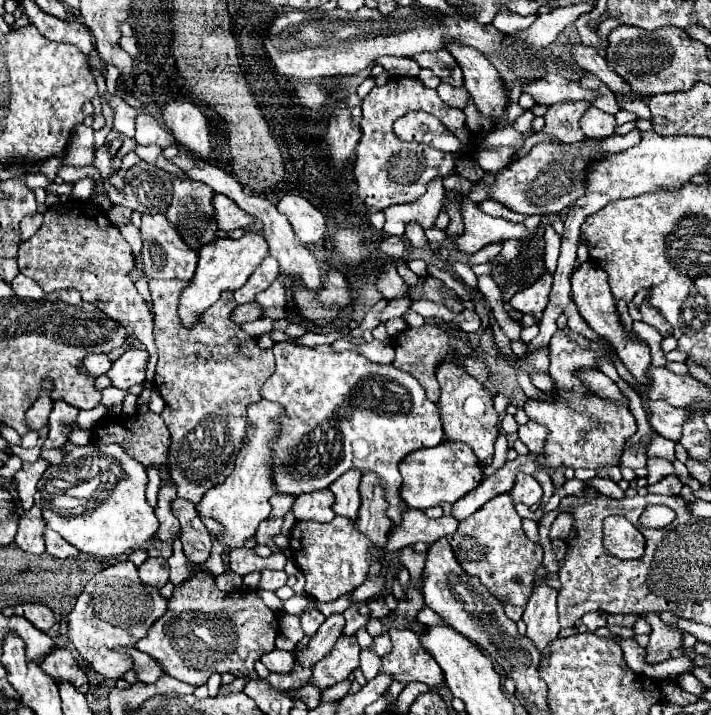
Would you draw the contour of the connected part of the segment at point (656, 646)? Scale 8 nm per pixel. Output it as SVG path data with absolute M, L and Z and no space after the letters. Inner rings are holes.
M656 613L646 615L646 621L652 625L652 633L646 645L644 661L656 665L670 659L670 653L682 645L682 631L678 627L664 625Z

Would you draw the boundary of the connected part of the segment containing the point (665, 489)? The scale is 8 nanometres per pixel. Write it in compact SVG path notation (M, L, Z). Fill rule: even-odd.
M675 474L664 477L654 485L647 485L648 493L666 496L679 495L681 488L682 483Z

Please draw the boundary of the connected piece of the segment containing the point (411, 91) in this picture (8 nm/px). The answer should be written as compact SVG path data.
M392 77L386 85L374 85L372 91L364 97L362 103L362 139L356 147L354 159L354 179L358 185L358 195L362 201L376 209L384 211L390 205L412 203L420 195L426 193L428 181L434 177L448 177L456 173L456 157L454 153L438 151L424 143L406 143L394 135L394 121L406 115L408 111L426 111L438 117L460 141L474 143L476 137L464 129L464 113L462 109L454 109L446 105L434 89L422 85L418 77Z

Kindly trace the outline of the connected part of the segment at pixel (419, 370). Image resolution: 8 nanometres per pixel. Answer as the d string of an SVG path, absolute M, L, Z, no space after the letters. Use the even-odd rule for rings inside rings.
M426 323L418 329L408 327L394 339L394 349L394 367L414 375L428 399L434 399L434 371L442 359L454 353L448 345L446 331L434 323Z

